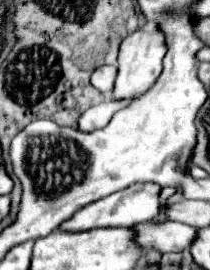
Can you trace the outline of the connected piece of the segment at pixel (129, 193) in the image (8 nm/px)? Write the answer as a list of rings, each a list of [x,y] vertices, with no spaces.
[[[133,184],[121,192],[115,192],[107,198],[101,198],[93,204],[87,204],[85,208],[81,208],[77,214],[73,214],[69,220],[65,220],[59,230],[65,232],[85,232],[85,230],[93,230],[93,228],[115,228],[115,226],[125,226],[131,228],[139,222],[147,222],[153,220],[159,212],[159,186],[155,184]]]

